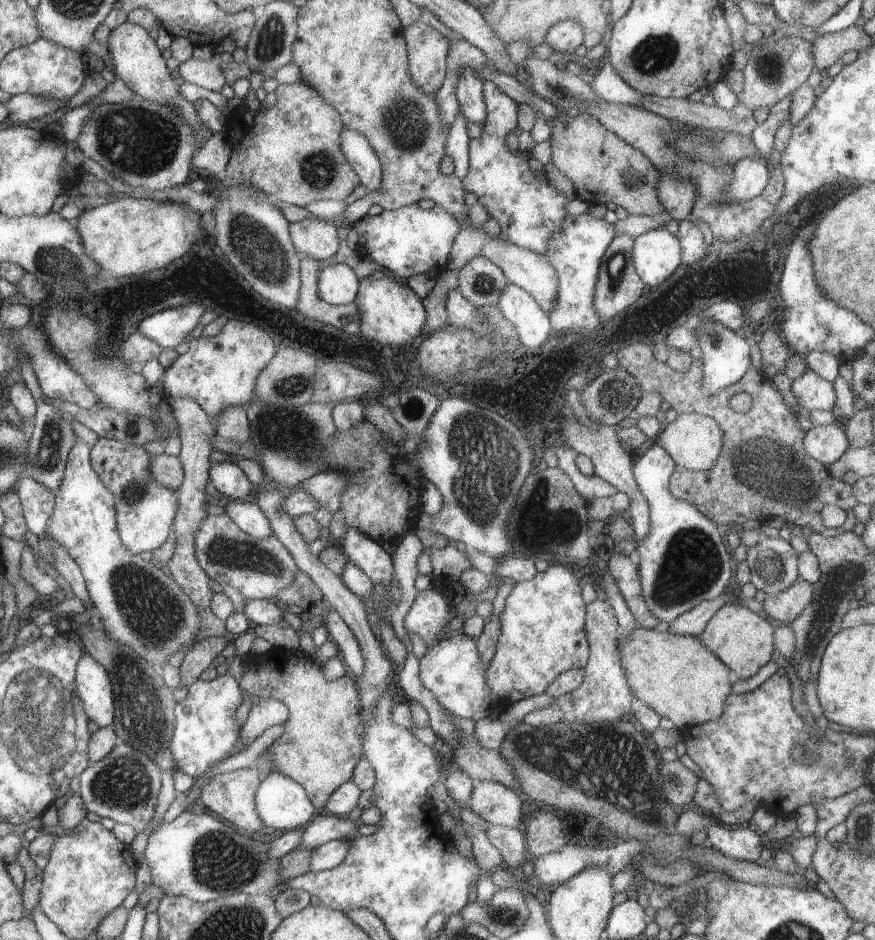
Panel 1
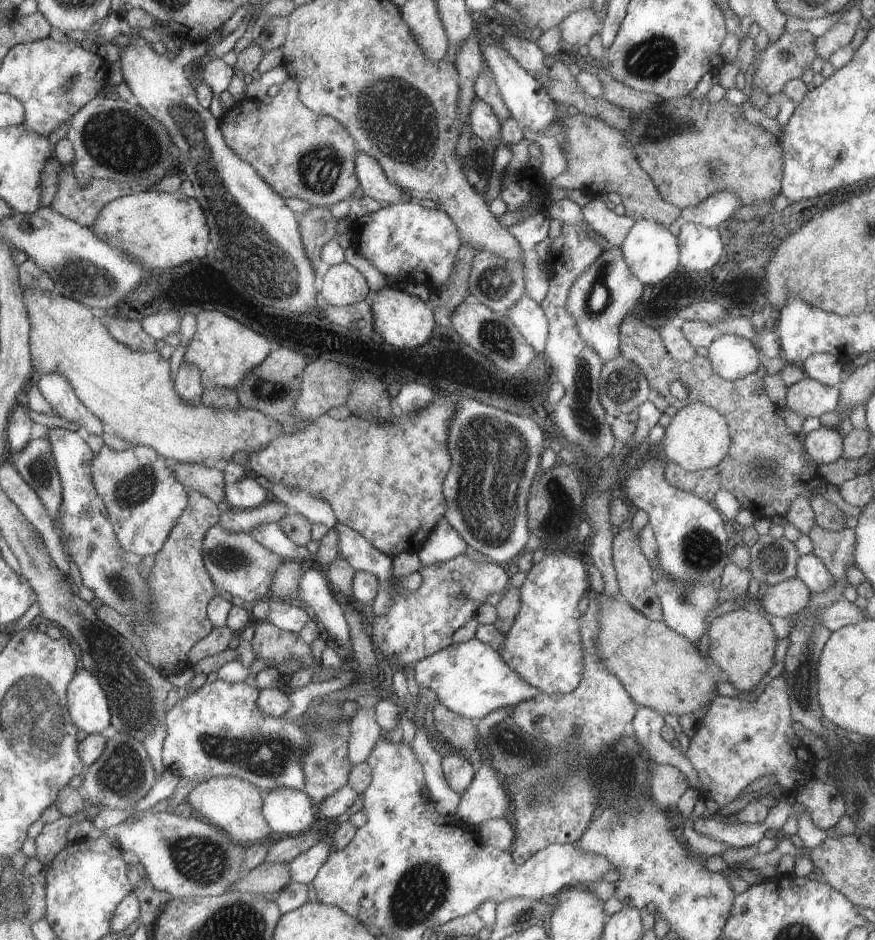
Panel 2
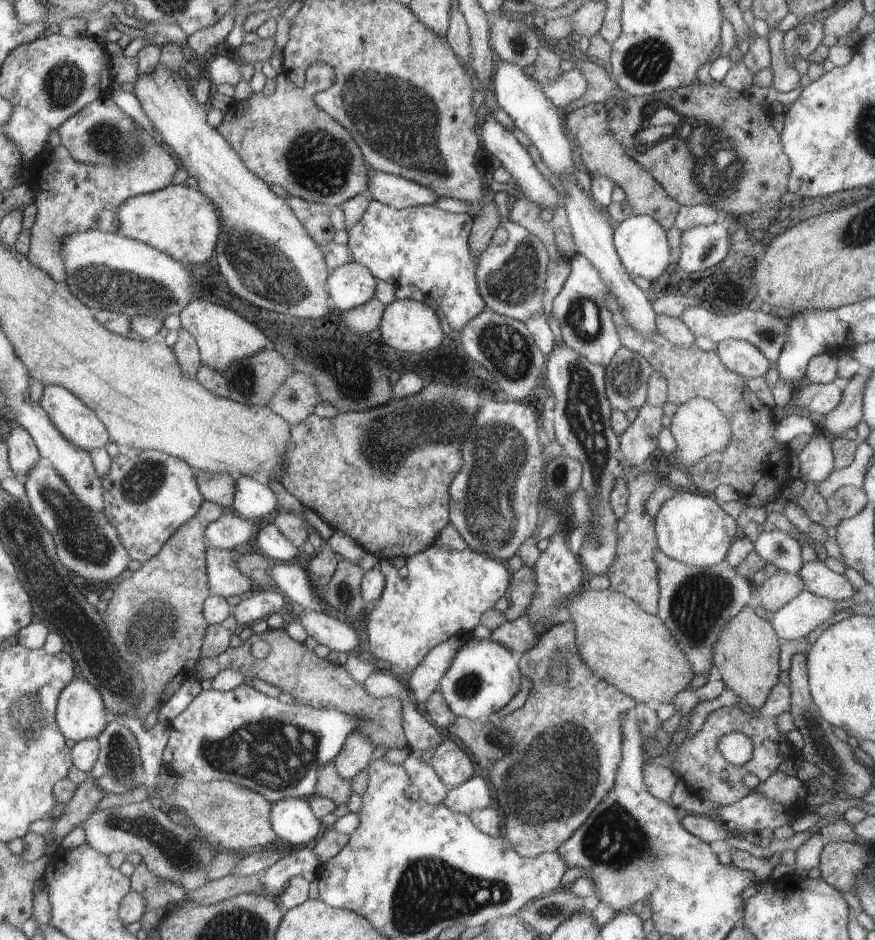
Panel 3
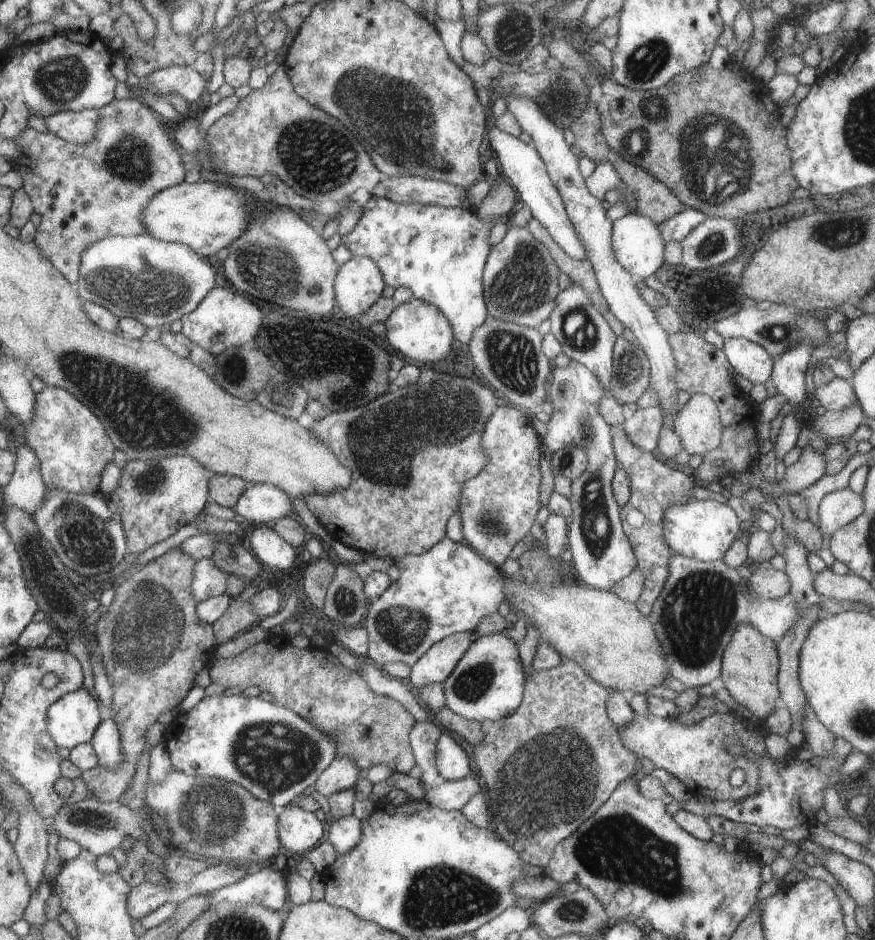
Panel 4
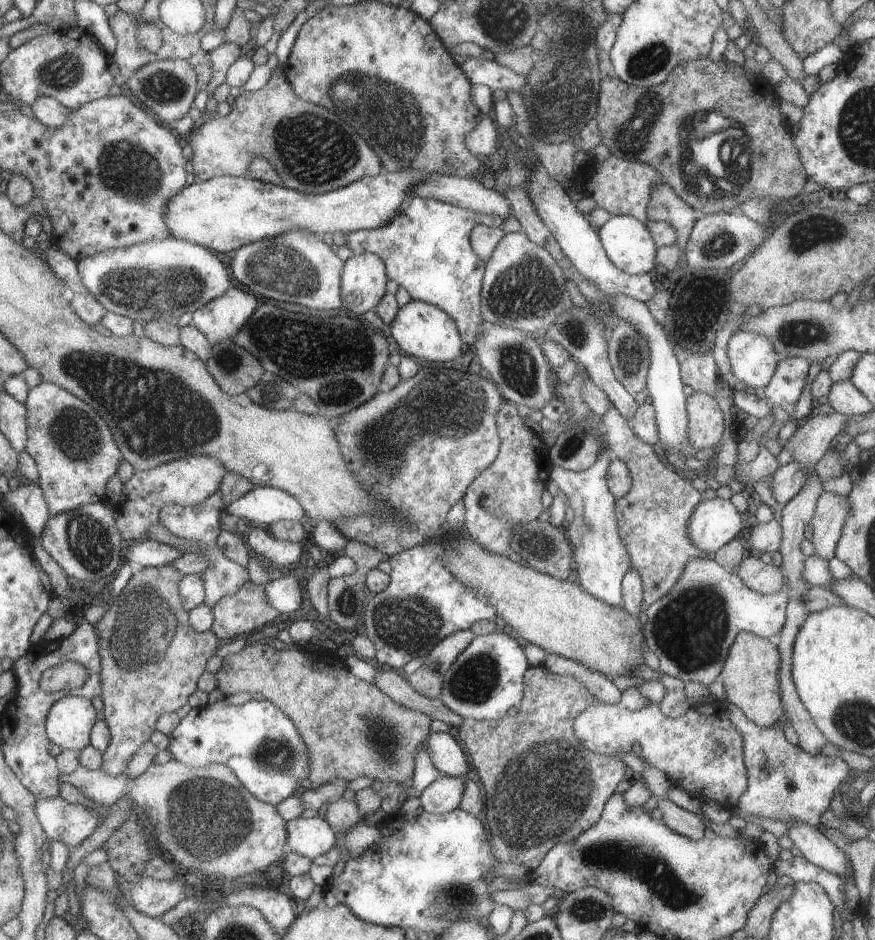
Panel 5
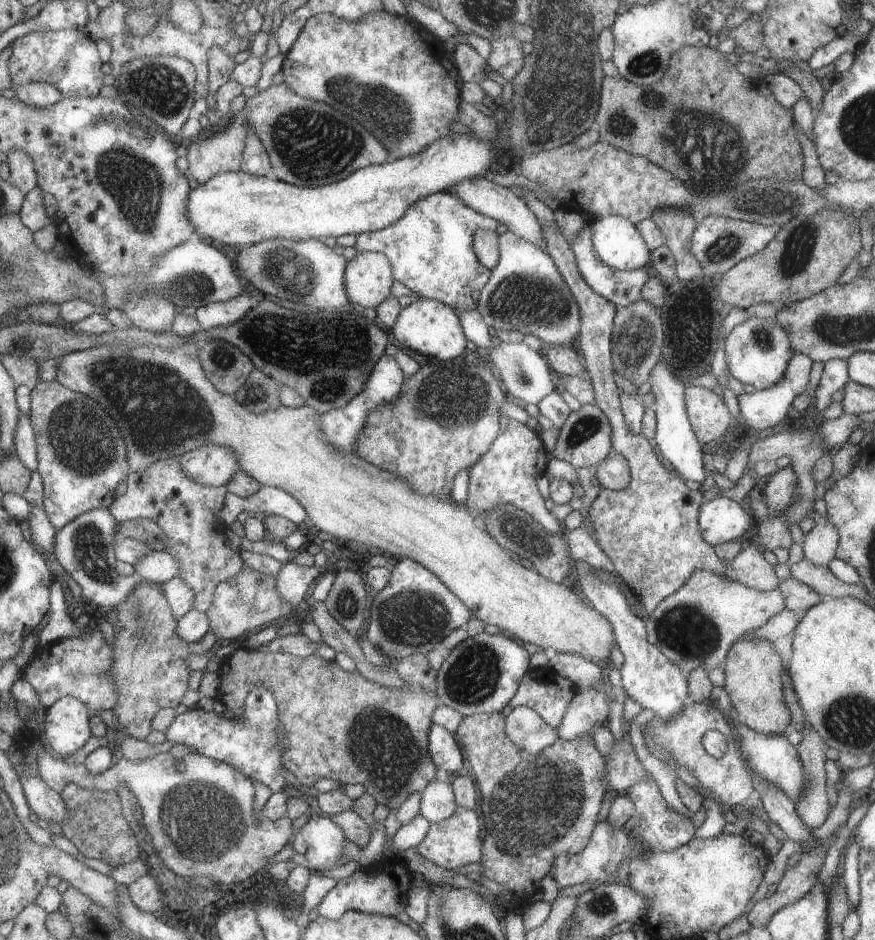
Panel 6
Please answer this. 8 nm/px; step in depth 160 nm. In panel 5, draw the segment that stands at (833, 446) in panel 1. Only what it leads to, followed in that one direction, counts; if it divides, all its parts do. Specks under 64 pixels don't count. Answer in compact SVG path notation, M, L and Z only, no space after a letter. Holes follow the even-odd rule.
M798 461L779 466L778 470L773 473L771 482L773 497L782 504L792 500L802 490L806 482L806 473Z

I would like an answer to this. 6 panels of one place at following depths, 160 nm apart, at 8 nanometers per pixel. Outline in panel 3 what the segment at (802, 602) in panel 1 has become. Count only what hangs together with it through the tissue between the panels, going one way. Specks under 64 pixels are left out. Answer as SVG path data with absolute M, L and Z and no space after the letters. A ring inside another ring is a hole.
M777 570L758 589L762 599L761 609L773 613L805 591L802 578L798 574L789 574L782 570Z

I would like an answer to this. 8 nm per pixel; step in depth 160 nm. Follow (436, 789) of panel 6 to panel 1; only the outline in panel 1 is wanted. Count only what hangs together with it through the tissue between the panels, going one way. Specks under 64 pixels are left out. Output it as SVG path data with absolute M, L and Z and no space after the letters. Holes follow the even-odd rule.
M480 780L472 788L470 808L484 821L497 826L518 828L528 805L518 794L498 782Z

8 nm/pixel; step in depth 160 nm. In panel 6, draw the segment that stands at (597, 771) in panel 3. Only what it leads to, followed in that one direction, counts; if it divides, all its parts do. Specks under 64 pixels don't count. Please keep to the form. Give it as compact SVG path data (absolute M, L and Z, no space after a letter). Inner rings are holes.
M550 668L532 669L520 680L516 700L508 704L514 707L530 707L552 728L558 730L571 700L576 696L575 686L564 678L554 675ZM503 712L465 716L454 735L468 760L470 774L482 792L482 816L486 818L486 838L480 860L485 870L483 879L494 880L508 889L508 893L504 891L496 896L497 906L503 906L505 911L526 908L530 896L540 890L540 880L550 872L553 860L559 854L576 854L586 848L593 828L599 822L598 812L608 789L605 758L588 734L576 741L557 738L542 752L532 754L507 735L506 713Z

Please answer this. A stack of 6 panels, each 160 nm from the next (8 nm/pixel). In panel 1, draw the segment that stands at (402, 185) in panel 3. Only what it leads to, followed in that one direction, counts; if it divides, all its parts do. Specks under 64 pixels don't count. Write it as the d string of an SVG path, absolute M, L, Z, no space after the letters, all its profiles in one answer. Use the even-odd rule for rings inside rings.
M346 127L341 140L344 157L350 162L359 181L370 193L377 193L383 179L382 166L366 136Z

